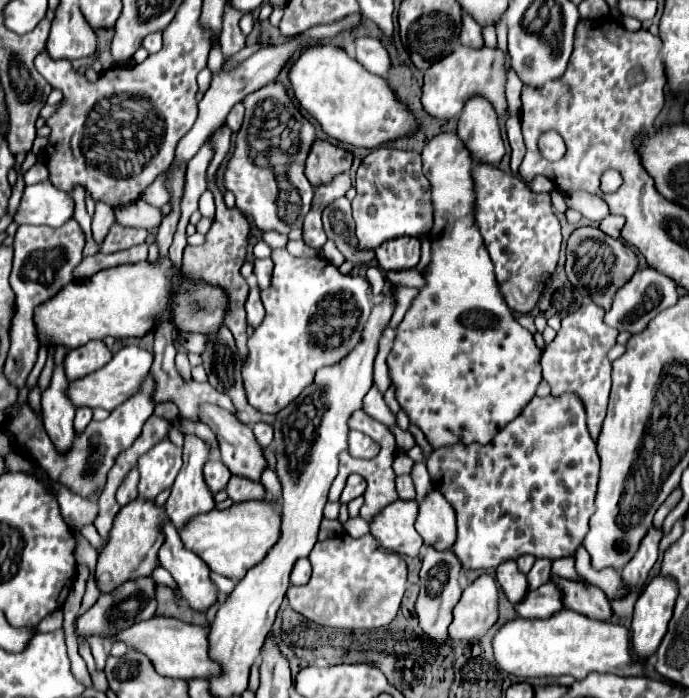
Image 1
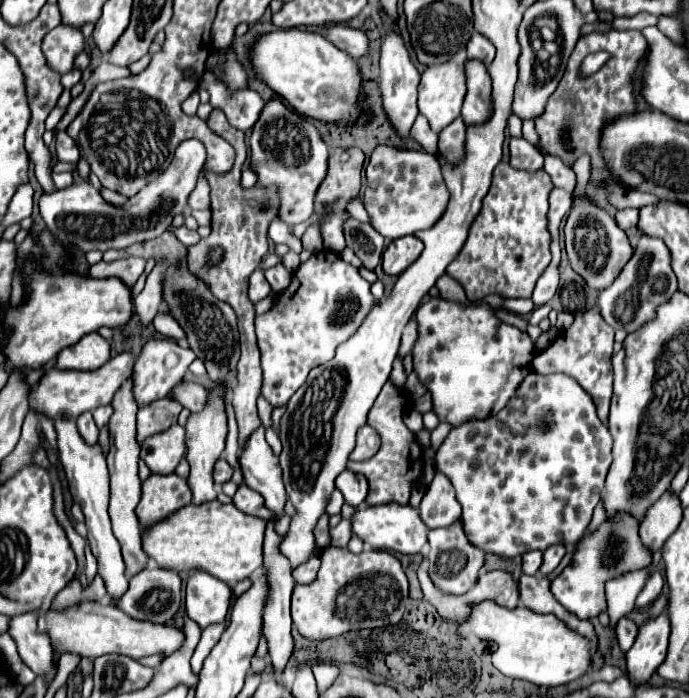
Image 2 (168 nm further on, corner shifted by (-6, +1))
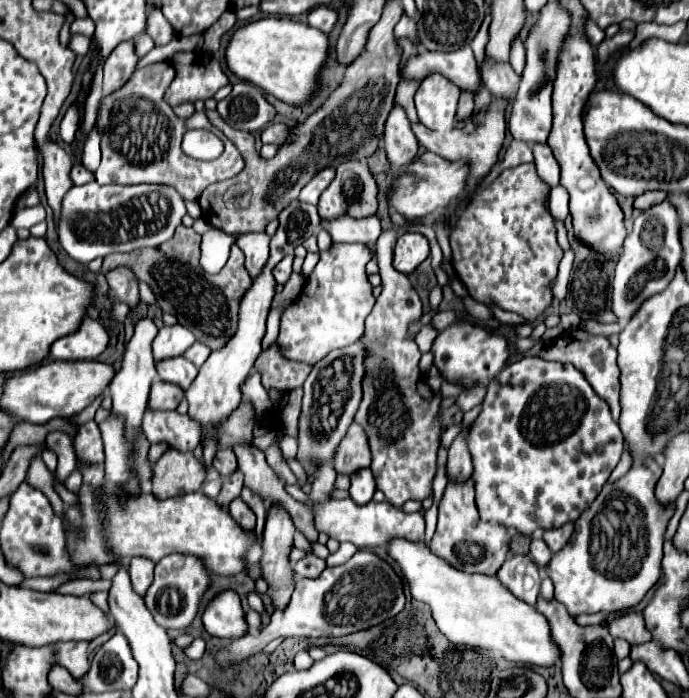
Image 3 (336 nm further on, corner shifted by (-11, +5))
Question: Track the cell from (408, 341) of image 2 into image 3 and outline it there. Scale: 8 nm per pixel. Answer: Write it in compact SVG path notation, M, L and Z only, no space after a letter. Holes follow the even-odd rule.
M440 311L434 315L432 319L432 325L438 329L438 331L444 331L448 325L452 325L456 321L456 311Z

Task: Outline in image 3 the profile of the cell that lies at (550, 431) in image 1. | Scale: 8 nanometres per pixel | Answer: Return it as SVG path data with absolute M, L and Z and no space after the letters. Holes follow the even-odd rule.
M522 357L504 367L504 371L488 383L482 413L470 427L468 447L474 459L480 519L500 523L522 535L534 535L580 517L620 461L624 435L610 415L608 403L596 395L582 371L570 367L570 363Z

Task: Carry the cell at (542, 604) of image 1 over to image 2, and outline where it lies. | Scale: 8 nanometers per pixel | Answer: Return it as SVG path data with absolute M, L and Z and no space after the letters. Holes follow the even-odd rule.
M623 513L617 519L607 519L593 535L585 533L585 537L579 541L571 565L567 565L551 583L553 597L569 613L577 615L579 619L597 617L605 609L605 595L603 595L605 581L627 571L649 567L651 553L641 545L635 523L637 521L629 513Z

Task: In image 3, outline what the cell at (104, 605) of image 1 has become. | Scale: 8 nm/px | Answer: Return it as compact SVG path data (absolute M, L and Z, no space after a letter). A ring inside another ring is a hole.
M168 555L168 559L160 559L156 563L156 577L150 585L144 601L150 609L154 621L164 629L186 629L192 625L202 595L210 587L210 571L204 571L204 563L200 559L192 559L192 555ZM166 593L166 599L164 599Z

